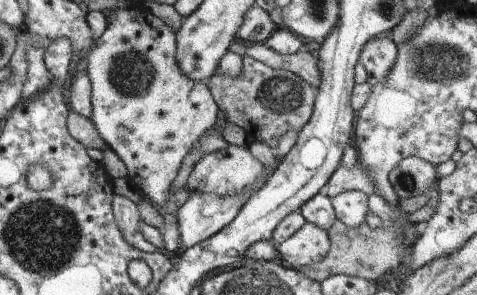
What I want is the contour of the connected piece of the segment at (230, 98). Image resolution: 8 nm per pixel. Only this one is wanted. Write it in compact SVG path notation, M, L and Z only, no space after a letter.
M247 55L243 58L243 72L237 78L213 75L206 84L220 110L228 114L226 119L216 124L219 130L222 131L225 124L231 122L248 131L252 140L265 142L271 148L290 129L298 129L300 132L314 115L316 90L310 84L295 73L271 68Z

